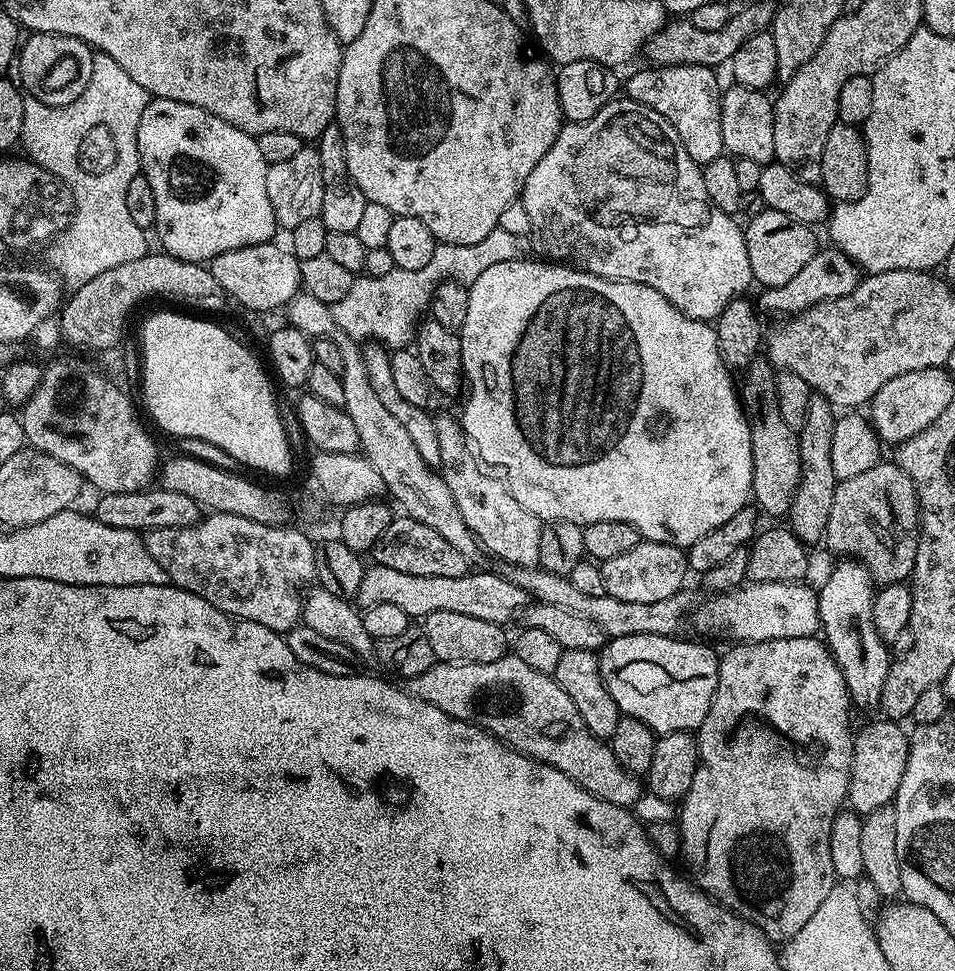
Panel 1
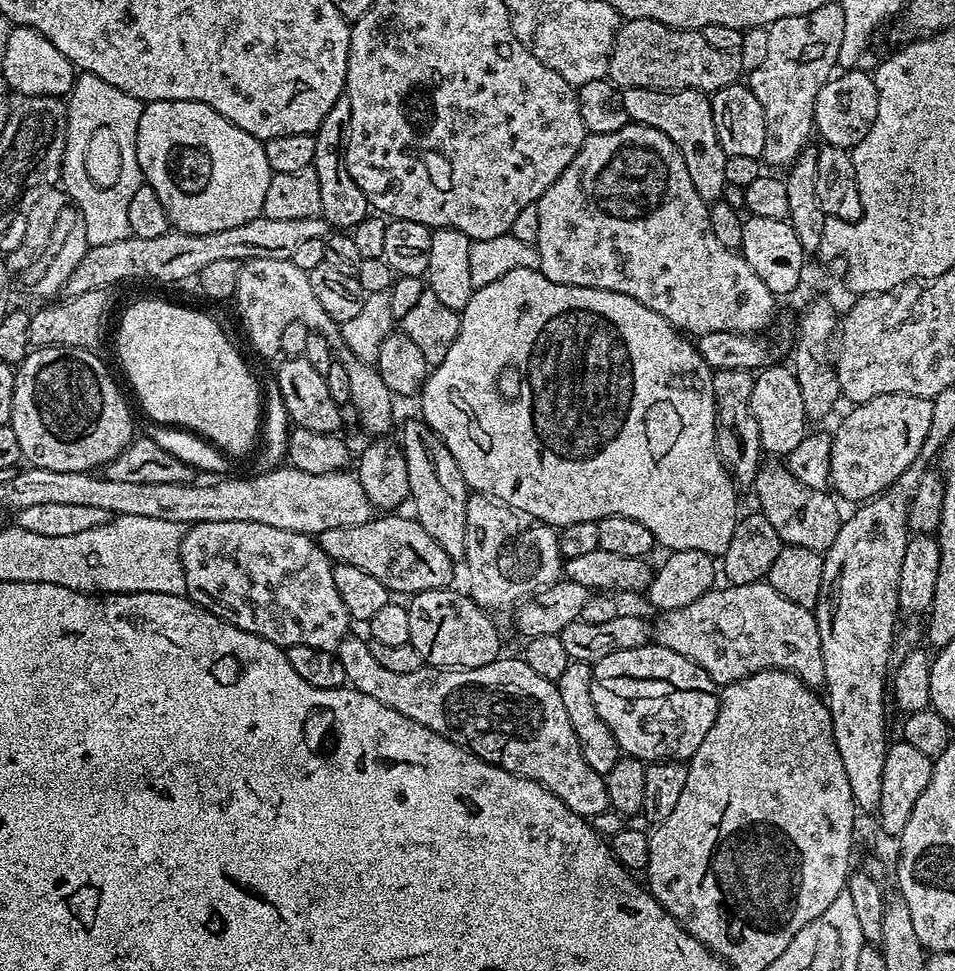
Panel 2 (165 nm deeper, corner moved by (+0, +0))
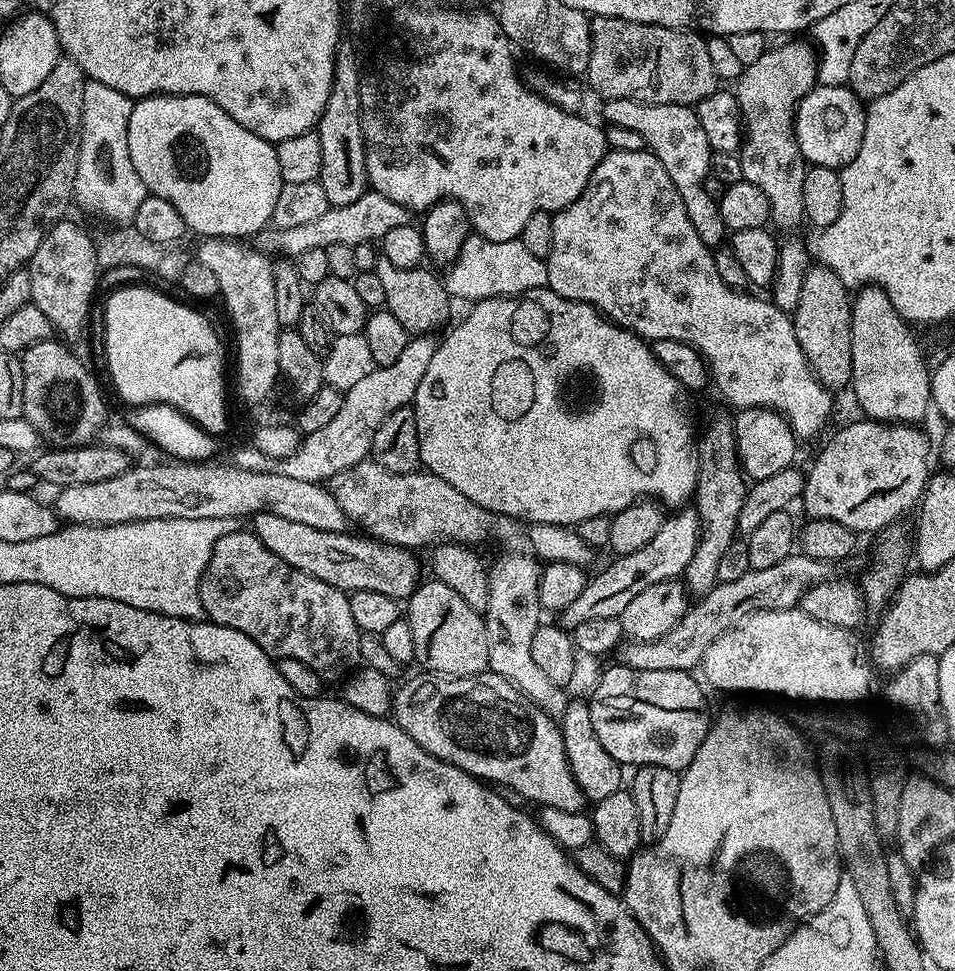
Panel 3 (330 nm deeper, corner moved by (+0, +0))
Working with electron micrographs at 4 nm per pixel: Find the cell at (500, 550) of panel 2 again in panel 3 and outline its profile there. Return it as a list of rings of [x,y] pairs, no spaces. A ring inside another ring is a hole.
[[[508,552],[496,565],[488,568],[490,602],[488,609],[482,614],[488,631],[488,668],[509,680],[545,714],[559,718],[566,710],[569,693],[564,693],[567,691],[561,685],[550,682],[550,678],[546,678],[542,670],[538,670],[538,665],[530,655],[534,630],[538,630],[542,623],[542,609],[538,598],[542,564],[535,555],[525,552]]]

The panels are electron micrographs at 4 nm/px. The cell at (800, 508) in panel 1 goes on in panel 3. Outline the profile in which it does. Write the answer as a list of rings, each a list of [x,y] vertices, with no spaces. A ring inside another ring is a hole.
[[[813,263],[809,267],[805,280],[802,281],[802,295],[798,297],[798,306],[791,313],[794,334],[798,338],[798,346],[802,346],[802,354],[812,368],[816,379],[829,390],[837,390],[849,383],[852,379],[852,355],[850,354],[850,334],[852,333],[852,301],[850,289],[842,282],[834,270],[824,264]]]

